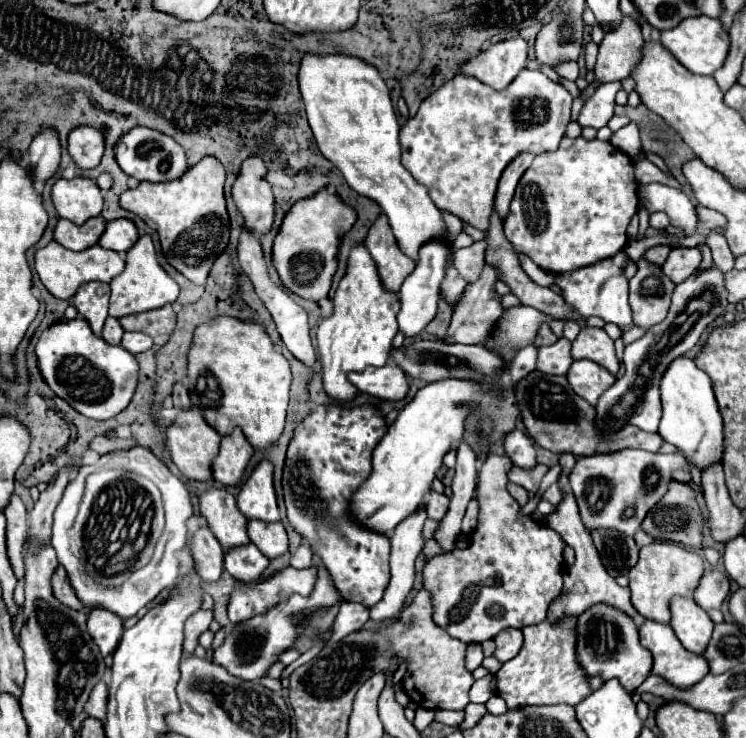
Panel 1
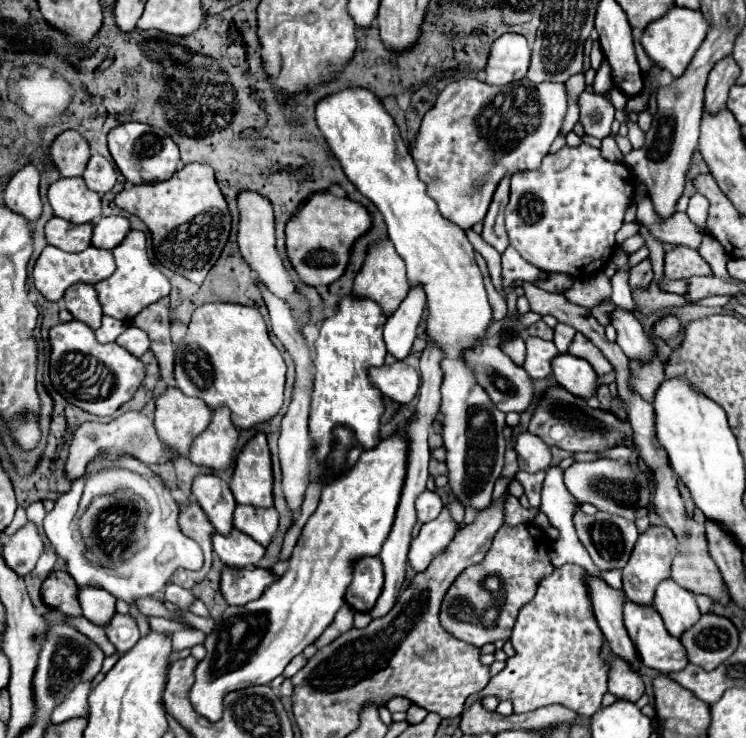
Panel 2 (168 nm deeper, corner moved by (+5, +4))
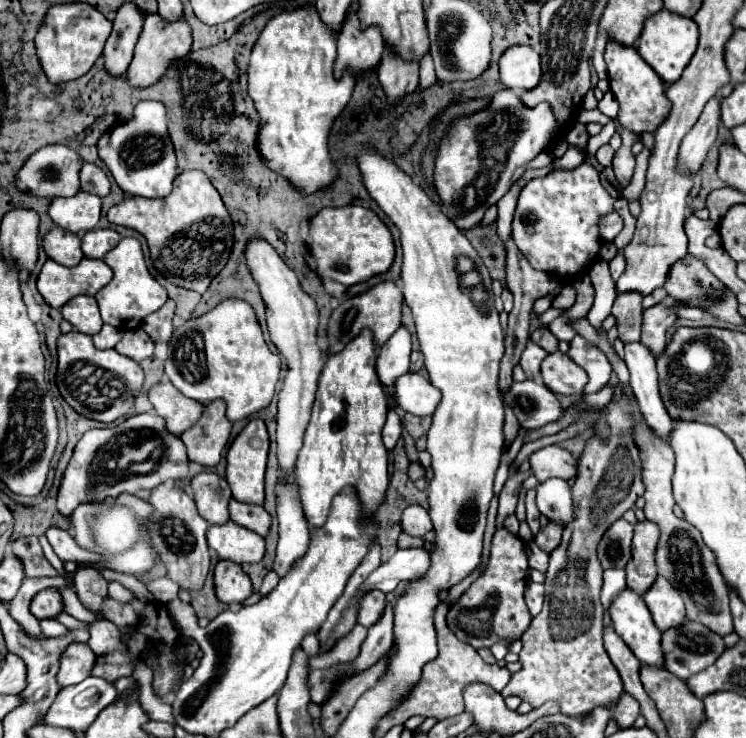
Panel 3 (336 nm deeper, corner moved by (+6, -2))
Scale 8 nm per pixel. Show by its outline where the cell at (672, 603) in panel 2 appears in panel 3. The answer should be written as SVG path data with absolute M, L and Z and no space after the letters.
M657 577L653 587L643 595L643 601L647 603L659 631L679 627L685 621L685 603L679 591L663 577Z

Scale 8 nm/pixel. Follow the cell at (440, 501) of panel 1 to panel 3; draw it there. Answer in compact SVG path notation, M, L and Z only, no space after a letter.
M409 505L405 511L403 511L403 517L401 517L401 527L405 533L409 535L417 535L417 537L423 537L427 531L433 529L433 521L429 517L429 511L421 505Z

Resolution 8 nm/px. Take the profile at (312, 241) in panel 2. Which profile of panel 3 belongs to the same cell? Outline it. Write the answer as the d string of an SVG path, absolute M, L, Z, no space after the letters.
M329 207L321 209L311 219L311 257L315 261L315 273L321 279L333 279L349 287L369 279L371 275L383 273L391 267L395 257L393 237L387 225L365 207Z

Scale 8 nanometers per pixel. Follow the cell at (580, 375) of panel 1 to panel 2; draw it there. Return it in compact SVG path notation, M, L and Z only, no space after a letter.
M570 353L552 359L552 377L560 387L584 399L592 397L596 391L598 375L594 373L594 369L584 359L576 359Z

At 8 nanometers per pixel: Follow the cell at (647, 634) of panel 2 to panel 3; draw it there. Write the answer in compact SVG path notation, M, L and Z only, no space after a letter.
M623 591L609 607L617 635L627 643L643 665L661 667L663 647L661 631L655 627L643 599L631 591Z

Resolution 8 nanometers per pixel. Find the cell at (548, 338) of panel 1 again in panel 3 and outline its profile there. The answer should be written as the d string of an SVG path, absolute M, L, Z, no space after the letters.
M539 327L531 333L531 341L535 341L537 345L541 345L547 353L555 353L557 351L557 337L547 329L547 327Z

